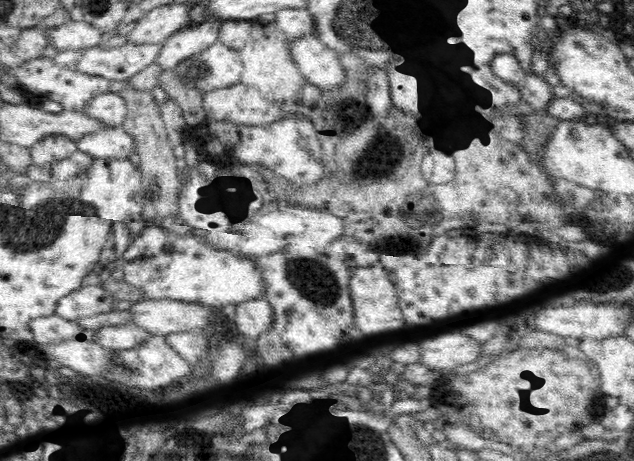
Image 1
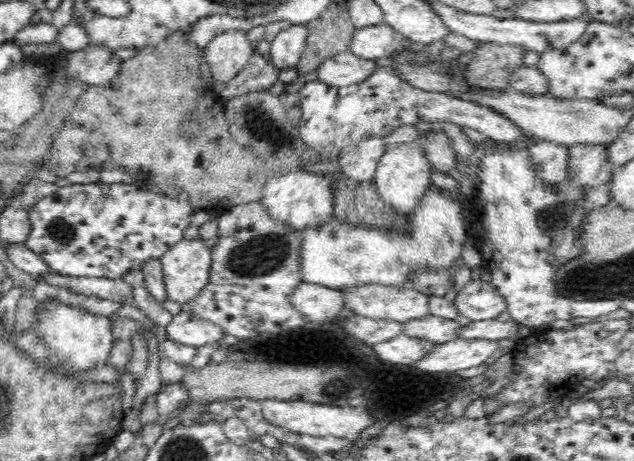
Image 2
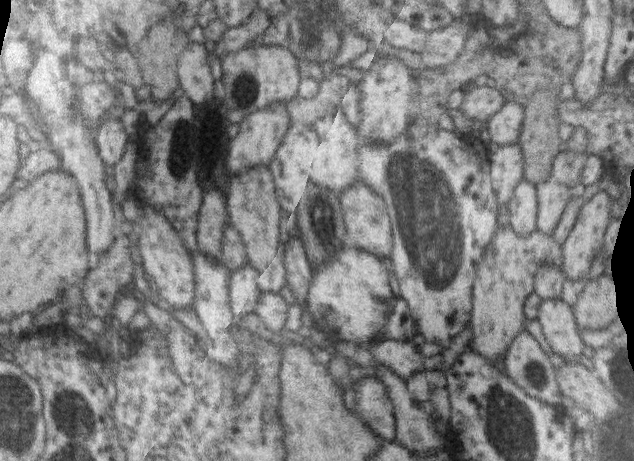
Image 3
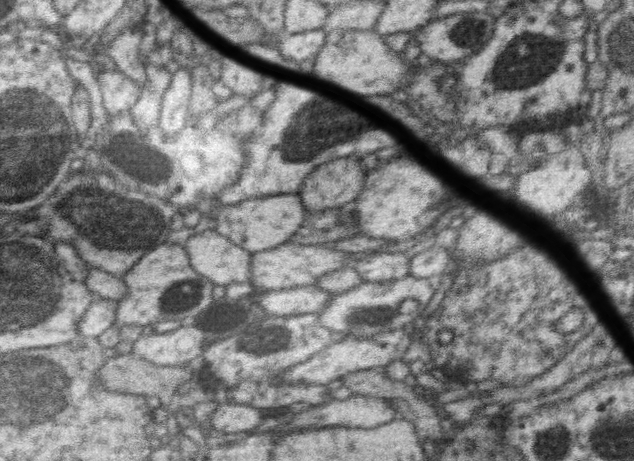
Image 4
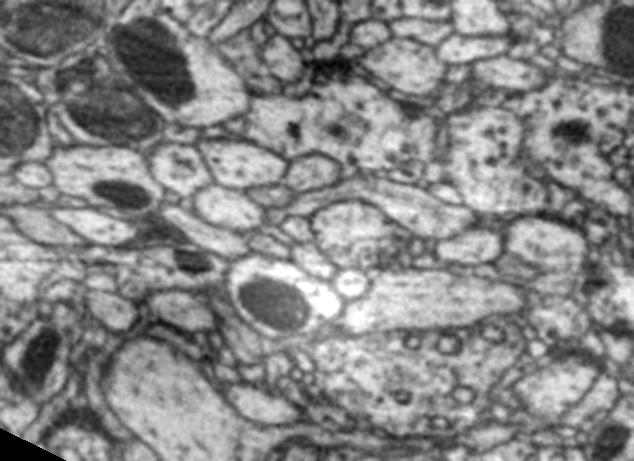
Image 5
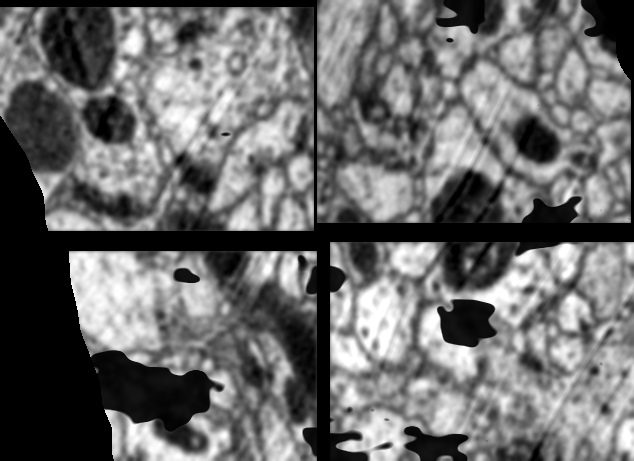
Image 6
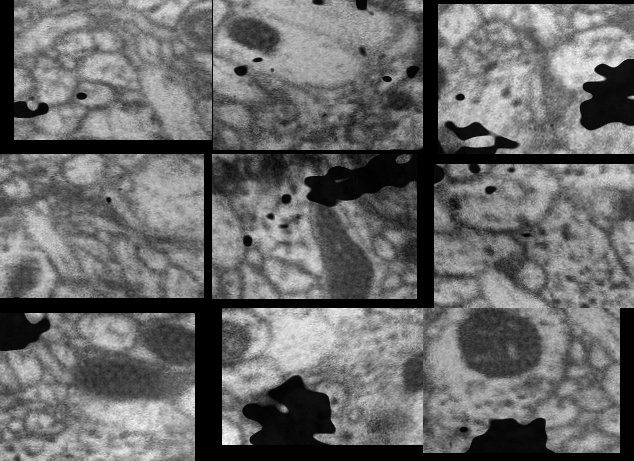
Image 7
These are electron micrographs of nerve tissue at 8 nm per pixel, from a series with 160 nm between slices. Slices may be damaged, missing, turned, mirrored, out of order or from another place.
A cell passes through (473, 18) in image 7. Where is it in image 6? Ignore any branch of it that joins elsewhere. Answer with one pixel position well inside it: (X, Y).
(567, 351)

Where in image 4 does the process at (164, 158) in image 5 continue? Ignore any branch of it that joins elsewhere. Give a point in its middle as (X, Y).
(219, 258)

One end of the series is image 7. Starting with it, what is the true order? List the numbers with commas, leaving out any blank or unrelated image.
7, 1, 2, 6, 3, 4, 5

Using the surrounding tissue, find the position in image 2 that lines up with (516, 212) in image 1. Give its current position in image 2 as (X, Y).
(106, 160)

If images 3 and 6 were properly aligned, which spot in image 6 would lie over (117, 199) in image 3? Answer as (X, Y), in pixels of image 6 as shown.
(216, 346)

